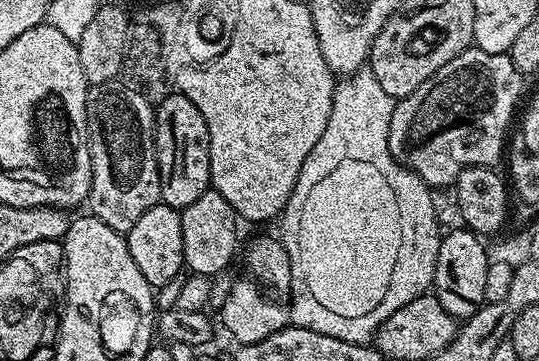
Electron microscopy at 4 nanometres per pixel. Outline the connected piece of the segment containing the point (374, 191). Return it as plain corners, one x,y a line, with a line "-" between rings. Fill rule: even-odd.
365,67
356,73
347,74
347,76
345,76
343,80
337,84
334,95
332,96
332,110
330,111
330,119
326,123
326,131
322,131
322,139
318,139
318,143
314,143
314,147
310,151
310,155
306,155
306,163
302,163
302,171
298,175
298,183
290,195
288,205
286,208
284,208
284,212
282,214
282,220
279,222
279,224
281,223
280,229
282,232
284,232
284,234
282,234
282,240
284,242
284,246
286,247
286,255
290,255
290,275
292,276
292,316
290,318
291,324
302,327
303,329
309,329
310,331
318,331
322,335
330,335
334,339
349,341
355,345
363,345
365,343
371,342
373,340
376,328
380,326
381,323
386,319
390,319
390,315
394,315
394,311
398,311
398,307
402,307
404,305
404,299
382,299
382,297
386,297
386,293
392,297
392,293
390,293
390,291
386,291
386,289
388,289
388,279
386,279
386,273
384,273
384,277
380,279
380,277
372,277
372,273
366,273
366,269
364,269
364,263
362,263
362,259
360,259
360,257
362,257
362,255
360,255
360,253
362,253
362,245
360,245
360,225
362,225
362,213
372,213
372,217
374,217
374,197
378,197
378,199
380,199
380,197
390,197
390,199
388,199
388,205
390,205
390,207
396,211
396,215
398,215
398,209
396,209
396,207
404,207
404,213
408,211
408,215
410,215
410,217
430,217
430,209
438,209
437,202
434,200
434,198
432,198
433,190
428,186
428,184
426,184
425,181
423,181
422,178
417,175
417,173
411,173
410,170
404,168
404,166
399,165
399,163
397,163
396,160
394,160
394,158
392,158
390,155
390,147
388,146
388,124
392,118
392,112
394,111
395,106
396,101
390,95
386,95
386,91
382,91
382,83
378,83
378,79
374,79
371,68

